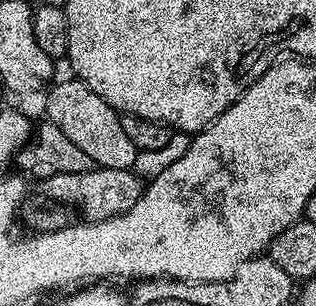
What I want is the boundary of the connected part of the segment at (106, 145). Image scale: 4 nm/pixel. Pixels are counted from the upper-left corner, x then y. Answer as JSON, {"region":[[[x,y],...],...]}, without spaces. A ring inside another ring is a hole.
{"region":[[[69,80],[60,82],[58,86],[55,84],[45,94],[49,124],[60,127],[60,131],[64,131],[64,135],[68,135],[76,147],[83,149],[84,155],[88,155],[95,166],[103,169],[133,169],[138,148],[124,132],[118,110],[104,103],[104,99],[100,99],[100,95],[96,95],[96,91],[89,89],[84,82]]]}

